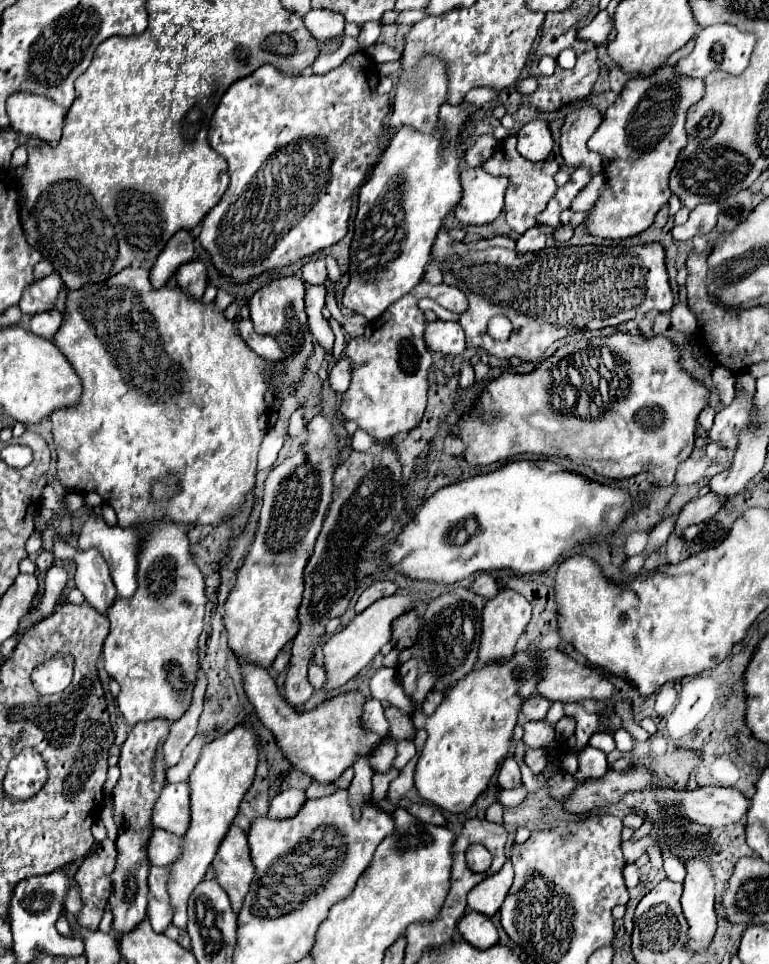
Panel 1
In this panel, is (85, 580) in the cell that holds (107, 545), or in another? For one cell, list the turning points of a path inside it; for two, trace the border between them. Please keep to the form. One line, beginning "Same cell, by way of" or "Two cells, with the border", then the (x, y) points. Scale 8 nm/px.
Two cells, with the border (77, 550), (96, 547), (102, 553), (108, 564), (117, 596)

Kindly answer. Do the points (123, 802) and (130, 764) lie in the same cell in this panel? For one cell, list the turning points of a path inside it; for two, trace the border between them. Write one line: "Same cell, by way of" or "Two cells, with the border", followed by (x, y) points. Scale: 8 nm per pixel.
Same cell, by way of (124, 783)

